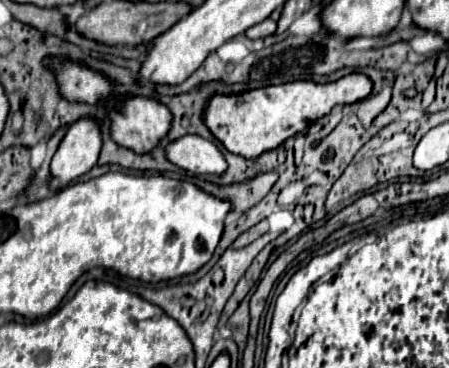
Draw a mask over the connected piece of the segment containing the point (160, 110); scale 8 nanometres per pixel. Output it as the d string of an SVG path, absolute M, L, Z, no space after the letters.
M145 97L119 103L119 113L109 117L113 141L135 153L151 153L171 129L171 111Z

